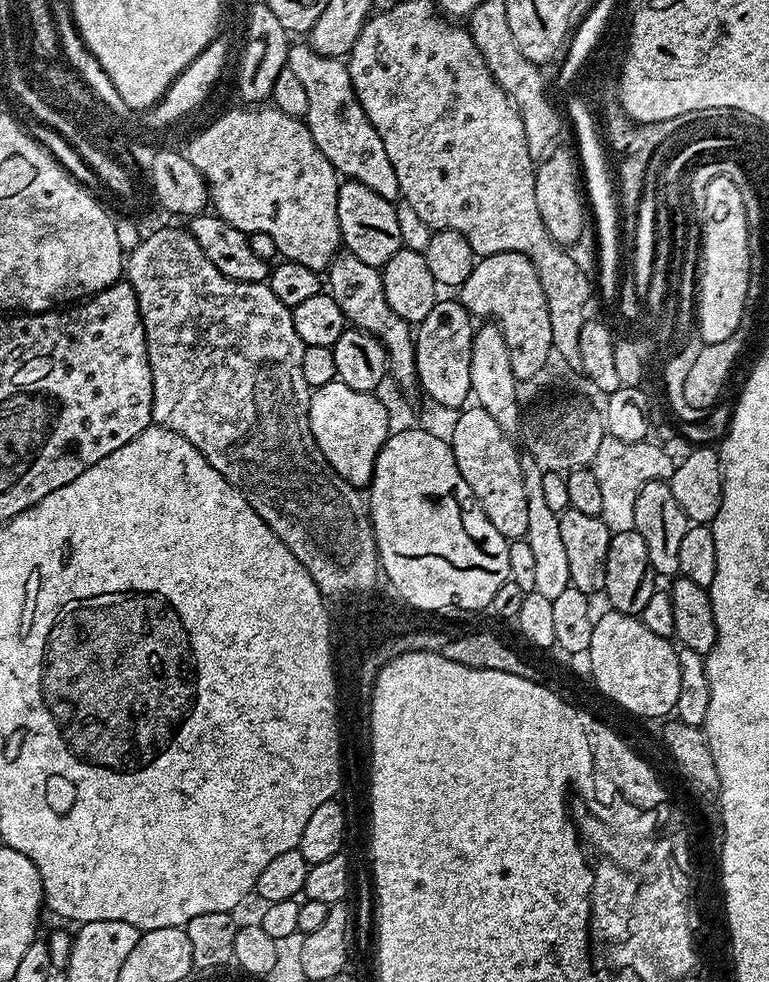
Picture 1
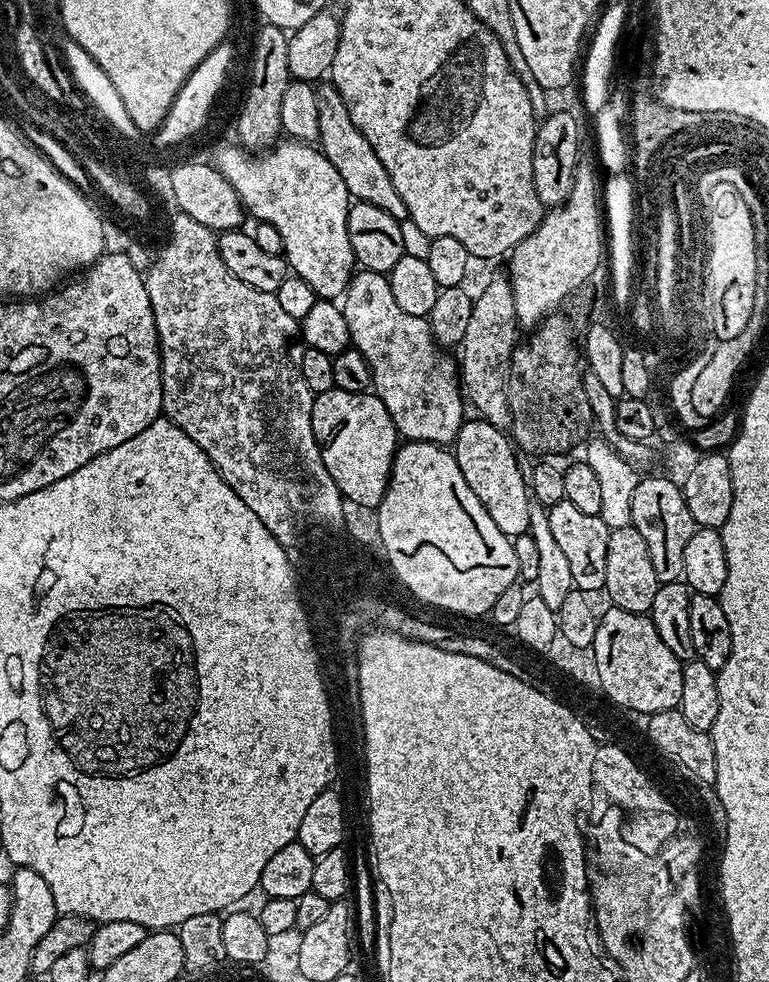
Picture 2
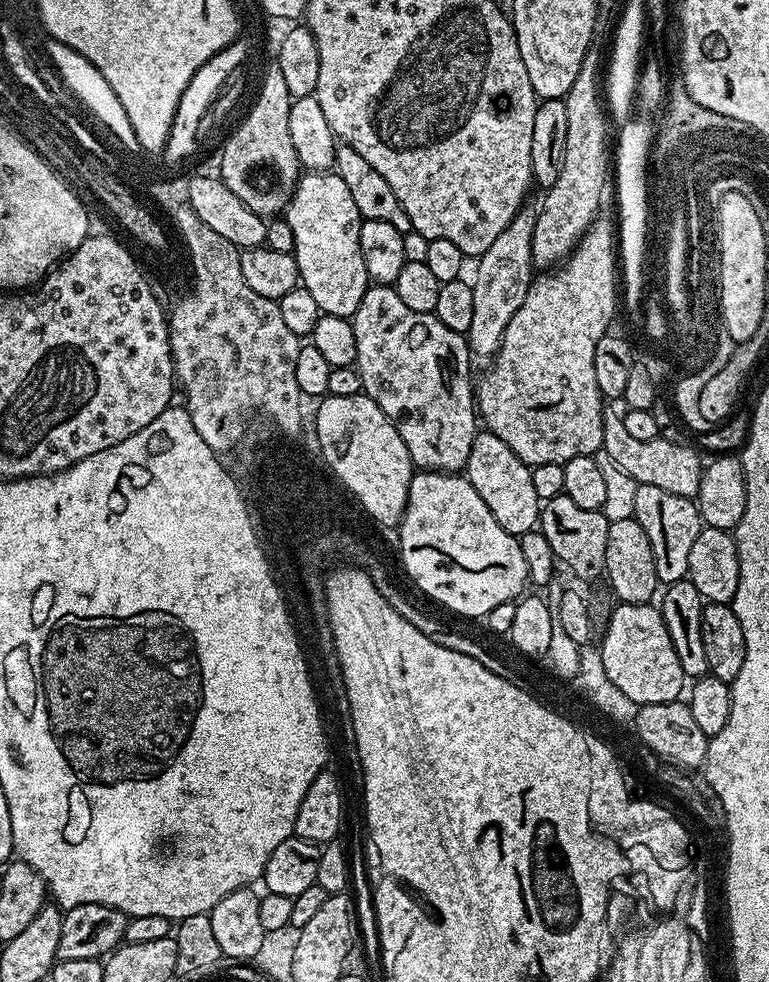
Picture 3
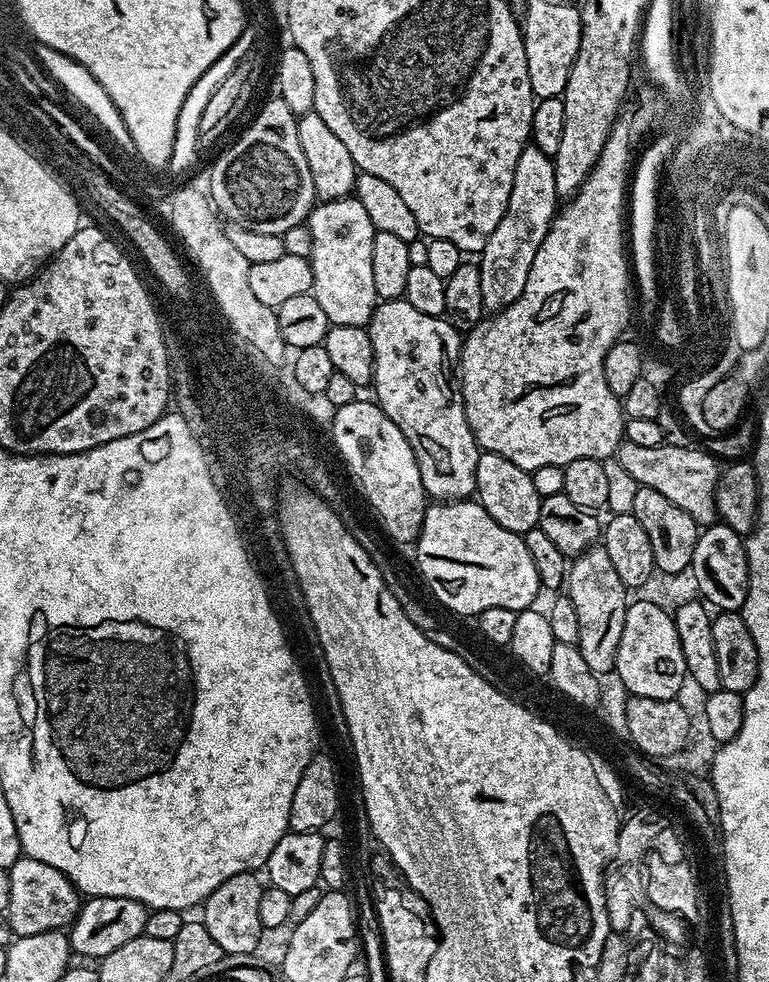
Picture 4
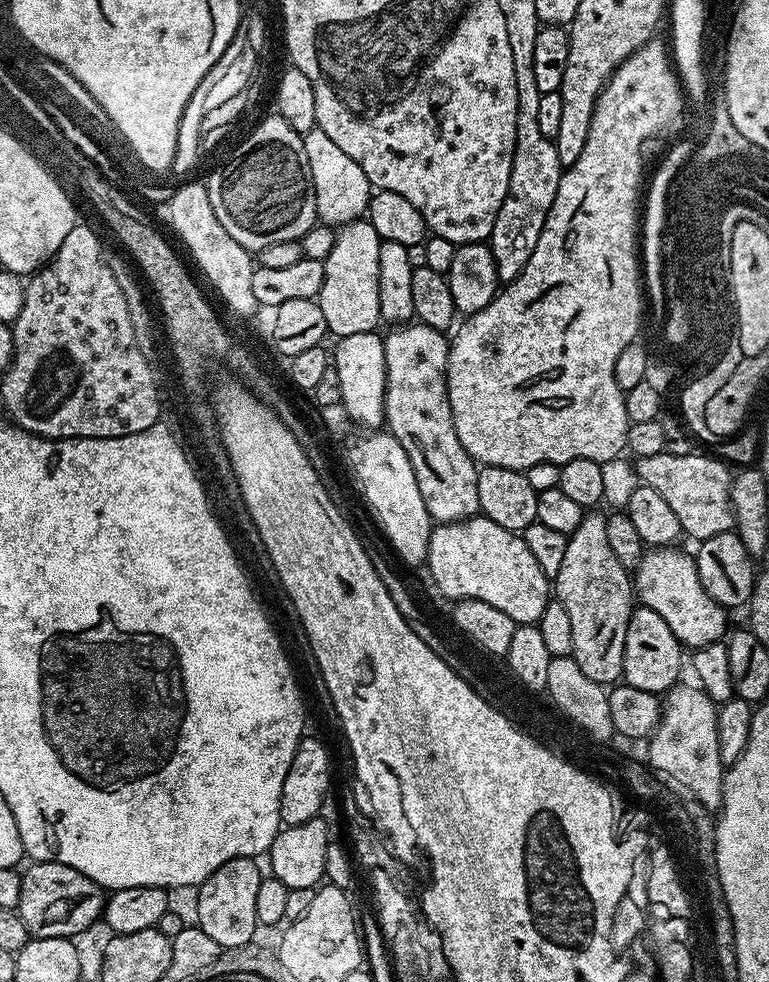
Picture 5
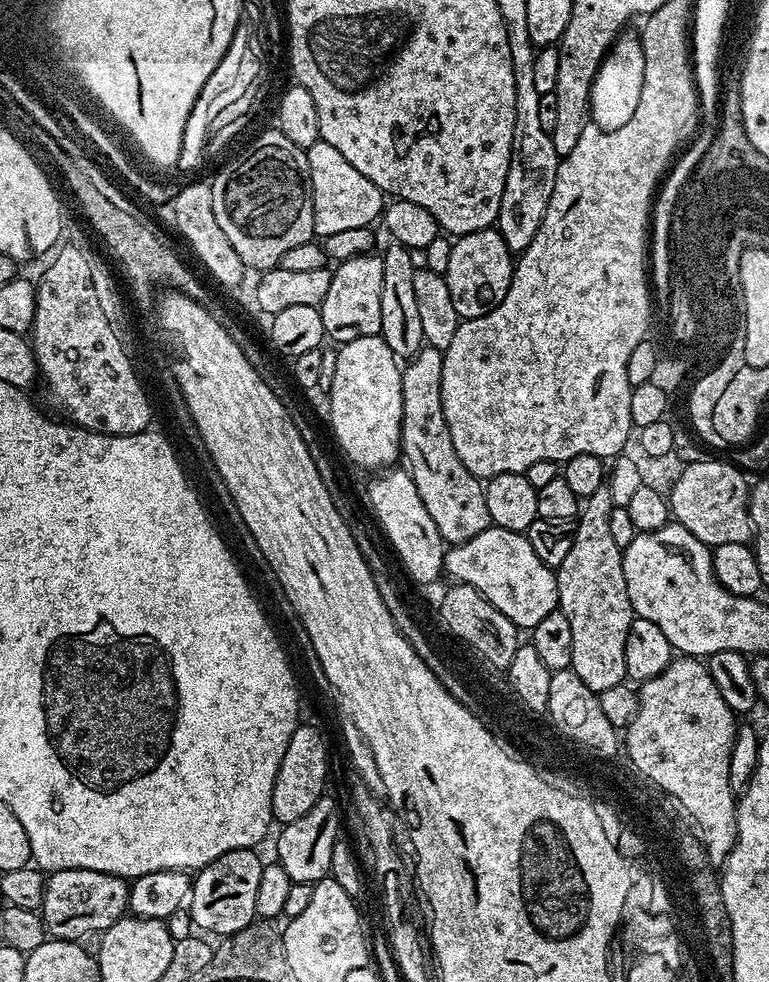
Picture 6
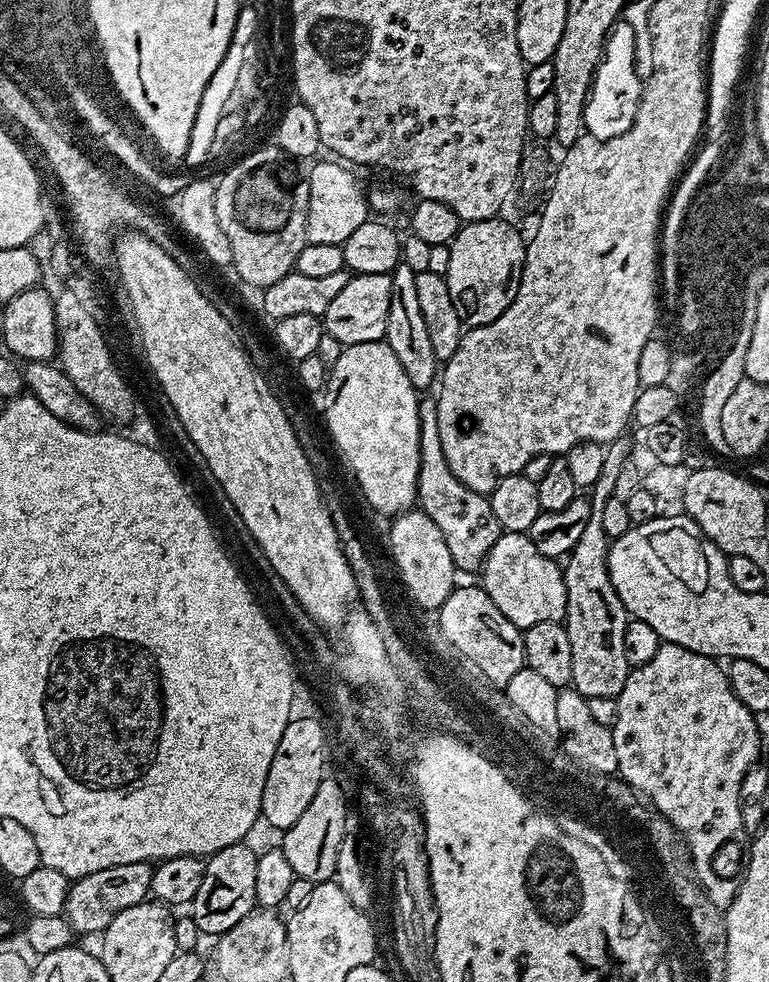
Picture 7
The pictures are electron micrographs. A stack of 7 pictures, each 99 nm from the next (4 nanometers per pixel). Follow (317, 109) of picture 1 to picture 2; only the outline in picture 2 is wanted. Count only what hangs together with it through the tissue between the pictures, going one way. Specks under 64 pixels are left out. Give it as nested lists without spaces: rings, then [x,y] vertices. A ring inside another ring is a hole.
[[[331,82],[321,83],[316,88],[316,97],[320,135],[318,147],[334,166],[334,170],[338,170],[342,182],[346,182],[349,197],[356,202],[370,202],[370,206],[378,206],[378,210],[386,210],[386,214],[390,214],[395,220],[407,220],[408,211],[402,198],[398,198],[398,190],[394,190],[394,182],[390,182],[390,174],[386,174],[386,166],[382,166],[378,154],[374,154],[374,146],[370,146],[370,142],[366,142],[358,126],[354,126],[350,118],[350,110],[346,110],[336,87]]]

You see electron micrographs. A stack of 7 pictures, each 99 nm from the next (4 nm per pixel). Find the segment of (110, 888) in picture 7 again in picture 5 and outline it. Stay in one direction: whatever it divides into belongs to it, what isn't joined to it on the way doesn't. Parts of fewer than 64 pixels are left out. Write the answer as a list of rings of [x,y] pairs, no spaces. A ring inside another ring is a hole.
[[[52,860],[35,861],[31,863],[27,871],[21,873],[22,891],[19,894],[19,906],[16,909],[23,920],[29,935],[33,939],[62,937],[69,939],[78,932],[91,929],[101,919],[104,911],[104,901],[106,899],[104,890],[92,879],[86,878],[73,867],[64,863],[54,863]]]

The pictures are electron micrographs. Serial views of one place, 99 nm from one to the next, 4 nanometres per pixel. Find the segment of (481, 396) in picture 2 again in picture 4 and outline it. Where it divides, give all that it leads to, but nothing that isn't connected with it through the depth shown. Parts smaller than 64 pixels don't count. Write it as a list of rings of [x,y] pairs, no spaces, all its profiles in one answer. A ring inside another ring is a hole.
[[[526,146],[522,154],[518,154],[518,166],[514,166],[514,186],[510,186],[510,202],[506,202],[502,222],[494,226],[494,234],[490,234],[484,251],[478,256],[485,313],[501,312],[520,297],[522,290],[526,290],[526,278],[530,274],[530,266],[534,266],[534,254],[538,254],[542,238],[546,238],[558,212],[555,169],[553,157],[542,154],[542,150],[534,146]]]

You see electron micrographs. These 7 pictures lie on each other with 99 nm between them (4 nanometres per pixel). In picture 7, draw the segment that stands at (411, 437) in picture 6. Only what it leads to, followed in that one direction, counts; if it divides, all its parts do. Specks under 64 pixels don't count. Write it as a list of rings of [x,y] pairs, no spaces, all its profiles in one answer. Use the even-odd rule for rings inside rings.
[[[432,398],[420,401],[420,469],[416,499],[434,526],[442,530],[442,538],[446,538],[446,547],[450,550],[450,558],[454,558],[457,569],[461,573],[479,573],[494,542],[498,542],[502,535],[502,529],[498,518],[494,518],[491,499],[483,492],[470,490],[470,486],[462,486],[462,482],[454,478],[450,466],[446,466],[446,454],[442,454],[442,438],[438,438],[436,401]]]

